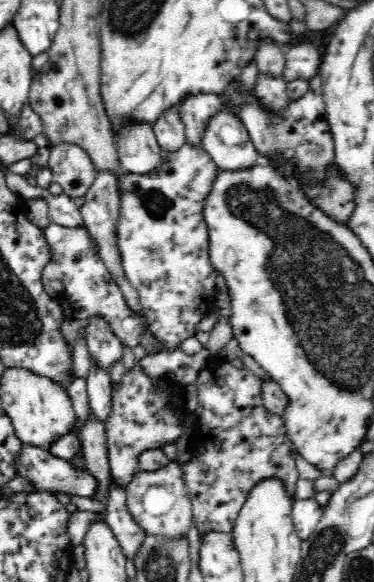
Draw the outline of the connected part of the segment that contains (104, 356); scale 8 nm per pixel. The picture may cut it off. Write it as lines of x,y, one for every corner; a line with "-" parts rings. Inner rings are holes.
94,316
86,328
85,338
91,360
104,372
109,373
121,361
123,344
111,333
105,320

